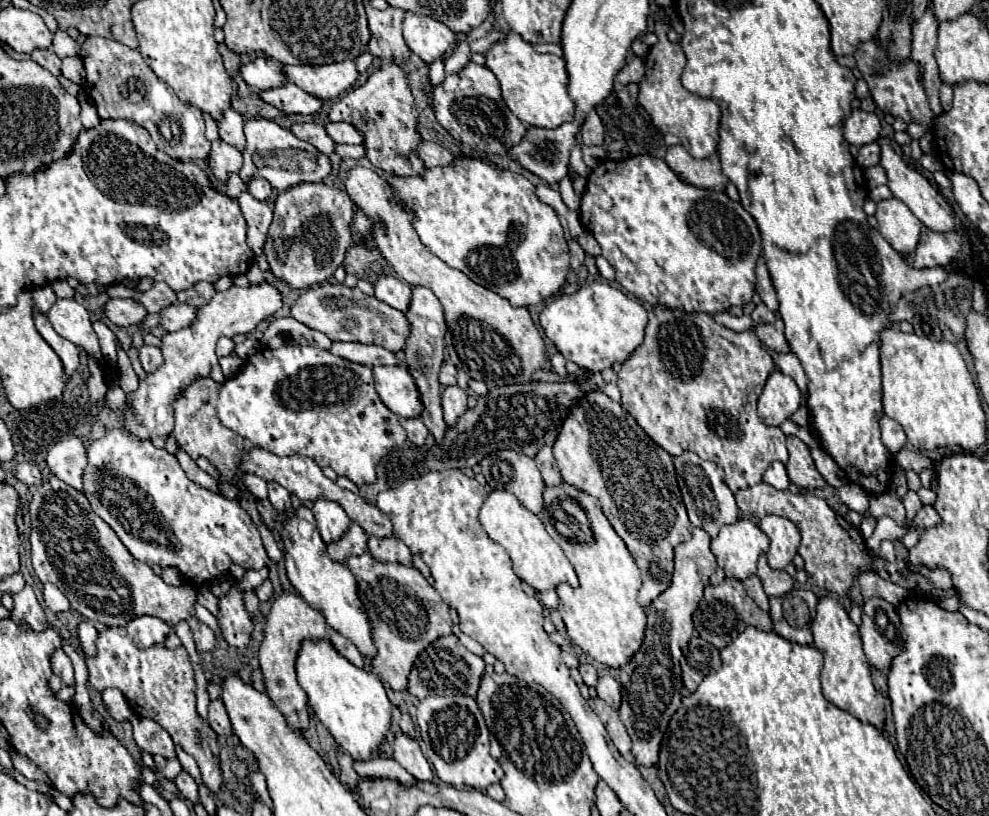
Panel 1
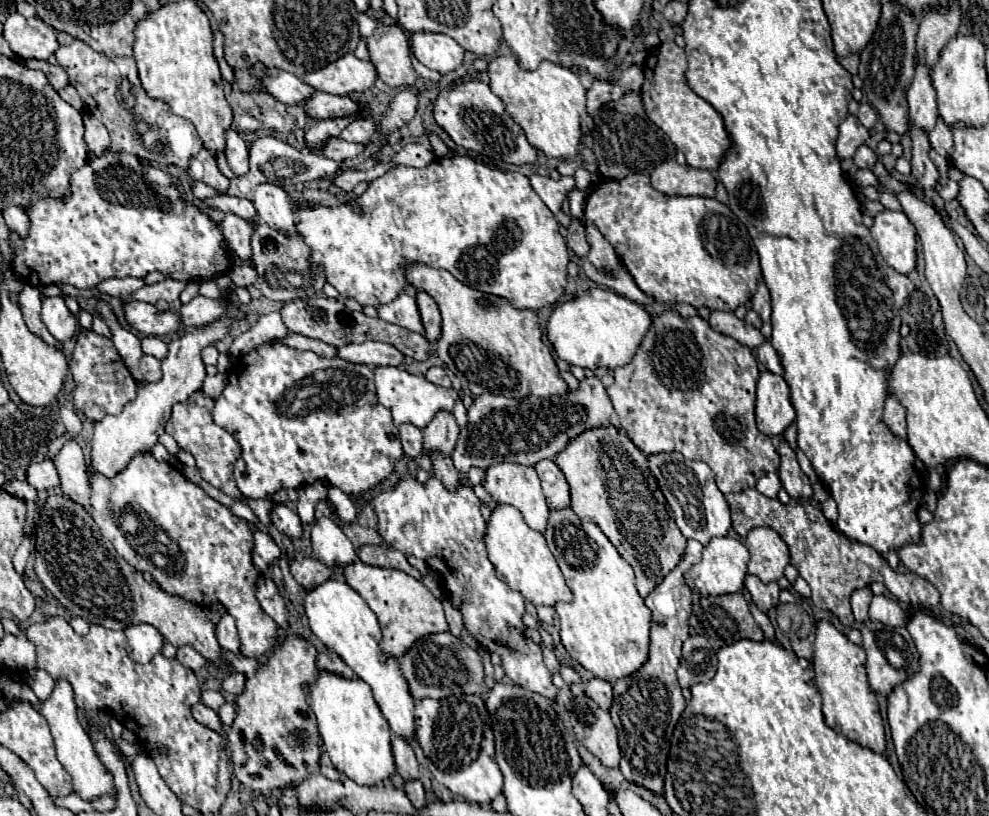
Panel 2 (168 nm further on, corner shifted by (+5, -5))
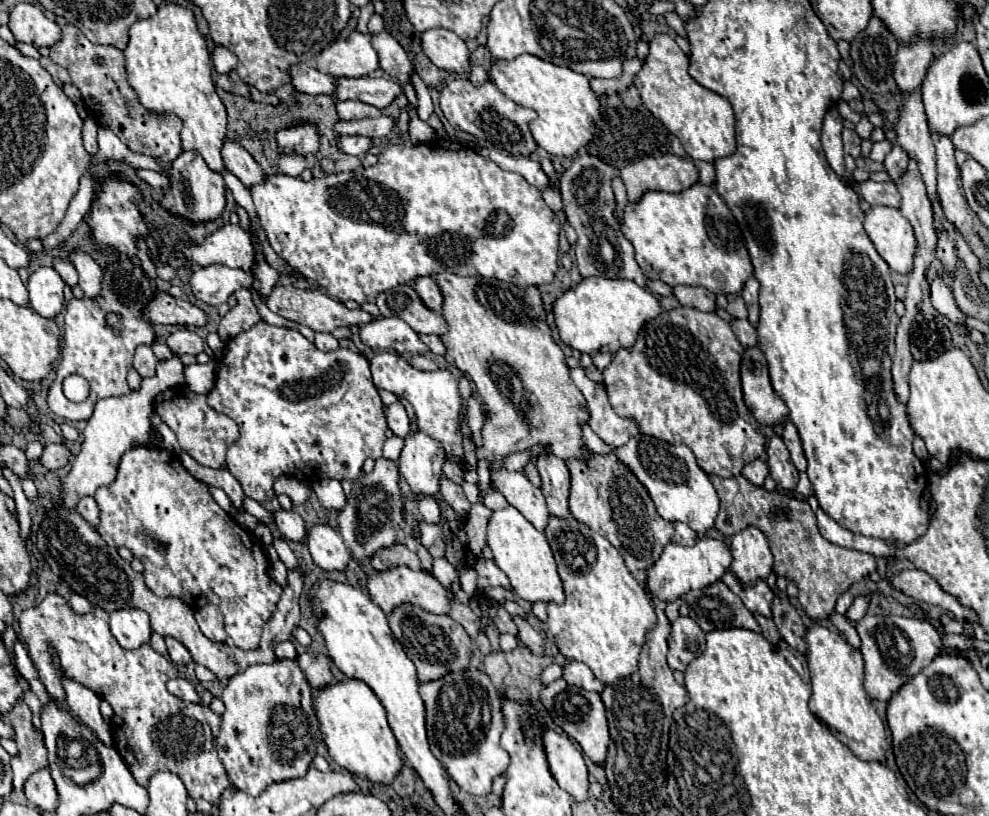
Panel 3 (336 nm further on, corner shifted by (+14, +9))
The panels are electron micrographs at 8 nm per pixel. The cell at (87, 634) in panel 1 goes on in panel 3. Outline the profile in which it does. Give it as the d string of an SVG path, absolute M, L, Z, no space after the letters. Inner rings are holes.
M73 594L73 596L71 596L71 600L69 600L69 604L73 606L73 610L75 610L77 614L85 614L85 612L93 610L91 602L89 602L85 596L81 596L81 594Z

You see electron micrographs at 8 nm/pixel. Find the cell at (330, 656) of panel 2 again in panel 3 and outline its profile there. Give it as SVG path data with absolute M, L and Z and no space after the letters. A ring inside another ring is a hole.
M303 652L297 658L311 690L321 690L325 686L329 686L333 682L331 670L329 670L329 660L323 658L321 654L313 654L313 652Z

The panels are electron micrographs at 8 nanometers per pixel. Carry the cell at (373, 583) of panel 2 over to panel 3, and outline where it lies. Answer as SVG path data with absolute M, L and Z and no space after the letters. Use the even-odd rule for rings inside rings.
M397 566L397 568L391 568L391 570L385 570L385 572L377 572L375 576L363 576L361 578L363 586L369 590L369 596L371 600L385 612L385 614L391 614L391 610L397 606L397 604L403 604L403 602L411 602L411 604L419 604L423 606L427 612L431 614L447 614L449 612L449 600L447 600L447 590L429 574L429 572L423 572L423 570L411 570L407 566Z

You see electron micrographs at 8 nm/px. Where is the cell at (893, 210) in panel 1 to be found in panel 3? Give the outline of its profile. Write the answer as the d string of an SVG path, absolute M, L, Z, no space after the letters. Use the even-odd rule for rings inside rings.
M873 206L863 226L889 268L899 274L909 274L915 254L915 236L909 220L897 208Z

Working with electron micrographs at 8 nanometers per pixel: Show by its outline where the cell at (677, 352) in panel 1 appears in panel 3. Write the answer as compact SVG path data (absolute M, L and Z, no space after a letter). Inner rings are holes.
M679 306L647 322L641 328L633 348L621 348L615 352L613 362L603 372L605 388L613 410L619 416L633 418L643 434L655 436L669 444L685 444L693 450L697 464L707 474L731 478L741 474L747 462L765 454L765 438L759 434L759 424L743 402L739 380L743 352L745 348L735 338L727 320L719 318L715 312Z

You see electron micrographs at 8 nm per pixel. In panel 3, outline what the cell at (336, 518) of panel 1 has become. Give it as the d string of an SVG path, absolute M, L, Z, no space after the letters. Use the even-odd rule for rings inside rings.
M315 524L309 530L307 546L313 556L313 562L327 572L333 572L333 570L343 572L347 568L347 562L351 560L351 554L341 534L329 524Z

